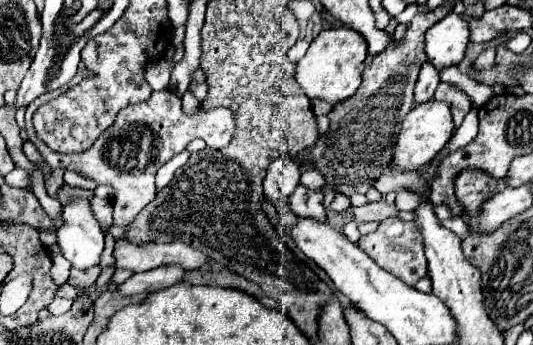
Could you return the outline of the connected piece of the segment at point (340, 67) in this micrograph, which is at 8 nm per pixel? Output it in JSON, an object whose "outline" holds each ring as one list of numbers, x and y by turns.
{"outline":[[350,27,324,29,308,47,306,55,296,63,294,79,302,87,308,99,320,99,330,105,338,105,350,99,362,83,364,59,368,55,368,45,362,35,356,35]]}

